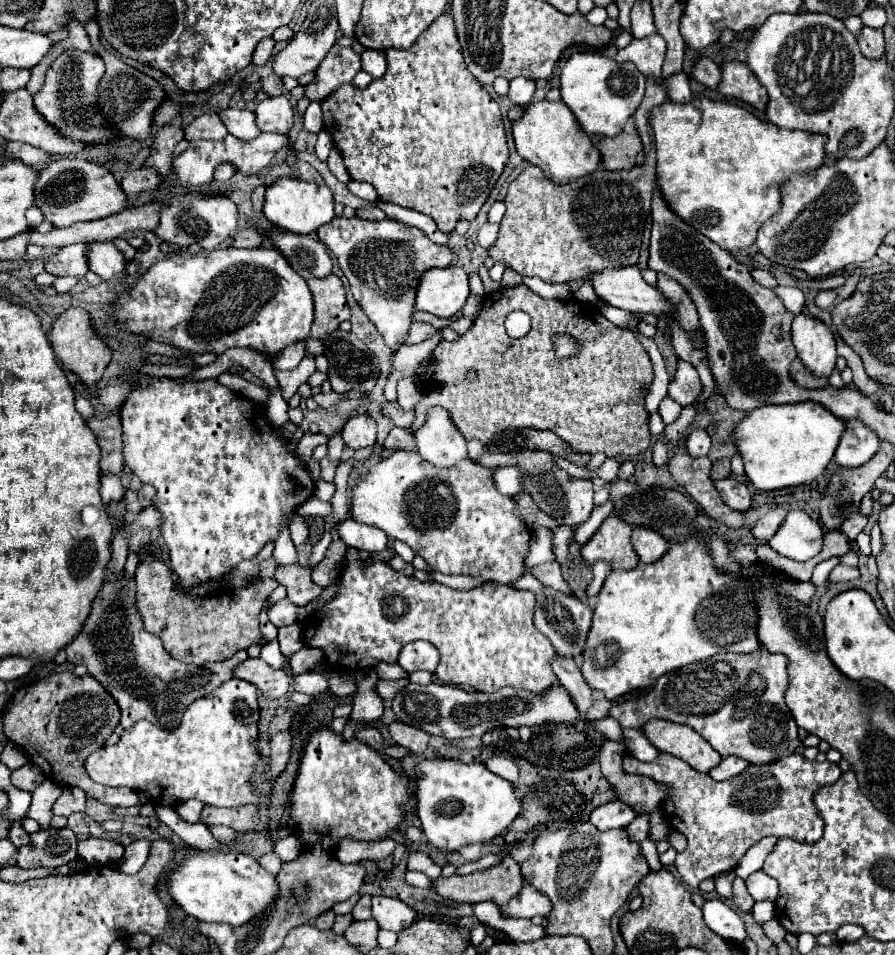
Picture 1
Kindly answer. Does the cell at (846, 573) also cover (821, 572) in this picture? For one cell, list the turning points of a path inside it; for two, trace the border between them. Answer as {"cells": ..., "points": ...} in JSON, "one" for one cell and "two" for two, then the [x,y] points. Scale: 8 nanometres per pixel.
{"cells":"two","points":[[826,583],[827,578],[831,573],[831,570],[833,570],[835,566],[838,566],[840,564]]}

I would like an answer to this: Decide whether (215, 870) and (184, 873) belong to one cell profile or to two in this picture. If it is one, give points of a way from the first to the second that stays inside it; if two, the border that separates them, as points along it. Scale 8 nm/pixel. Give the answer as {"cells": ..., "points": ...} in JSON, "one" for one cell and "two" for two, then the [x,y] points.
{"cells":"one","points":[[199,868]]}

